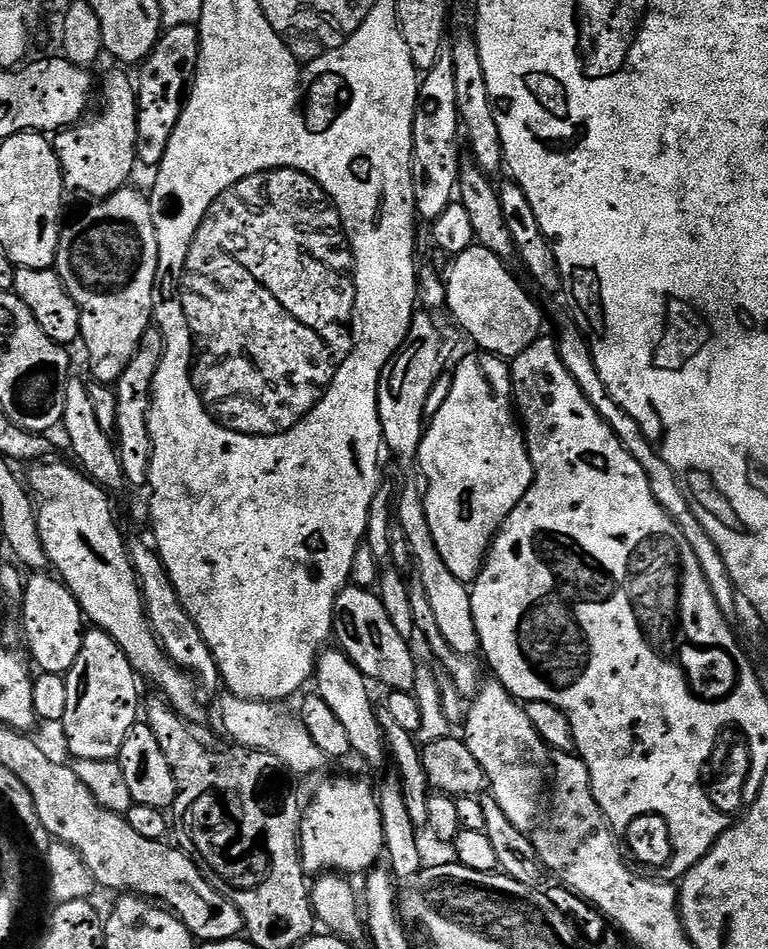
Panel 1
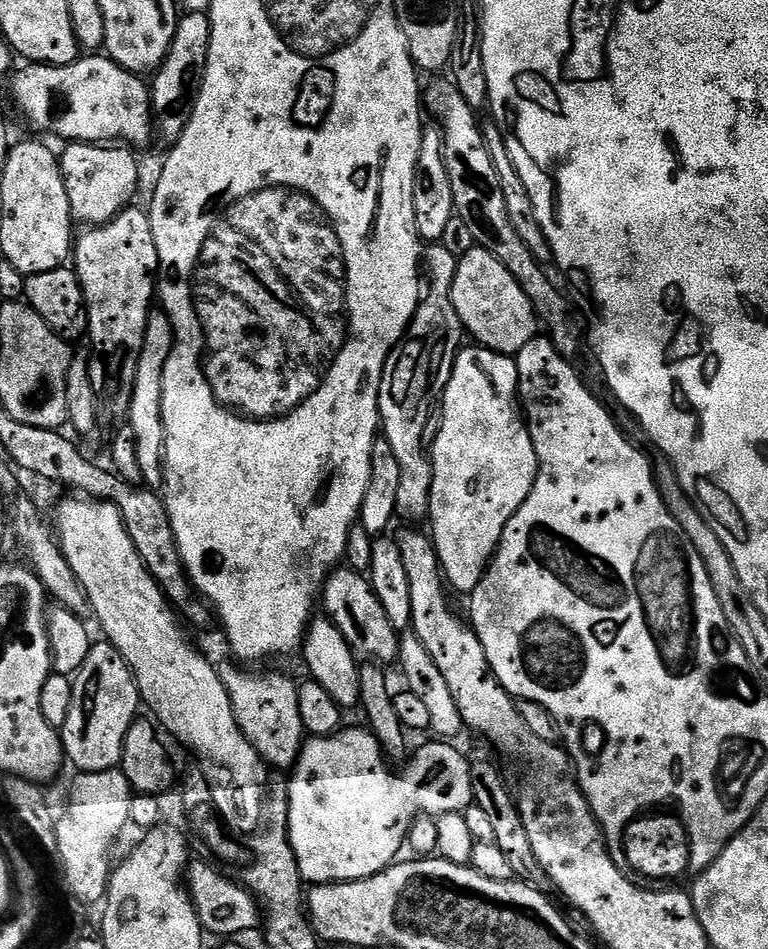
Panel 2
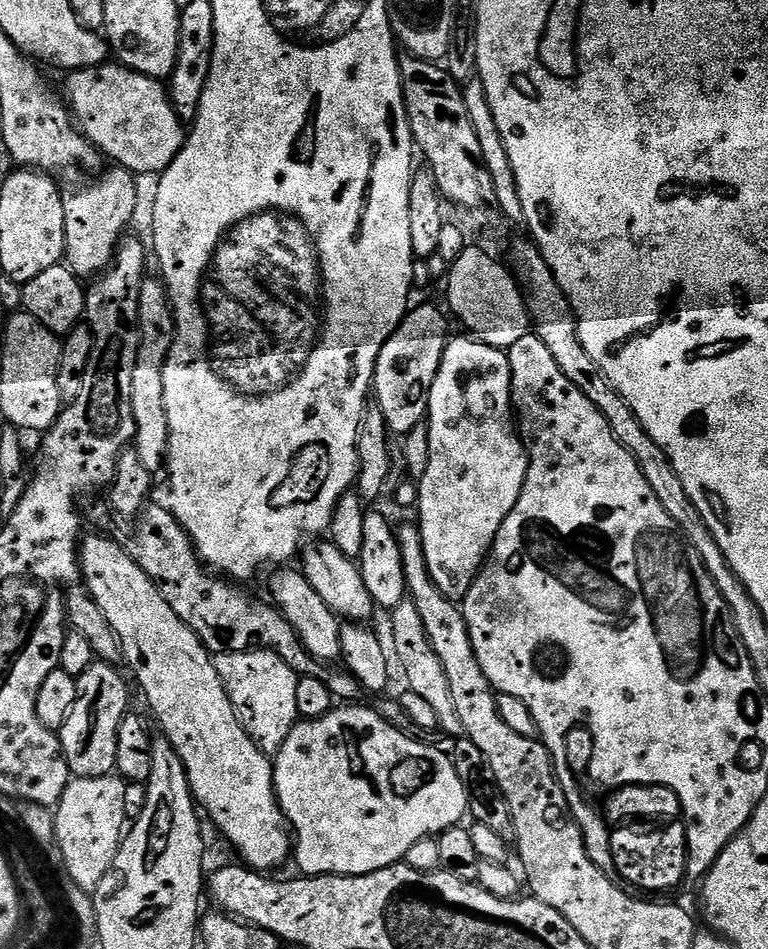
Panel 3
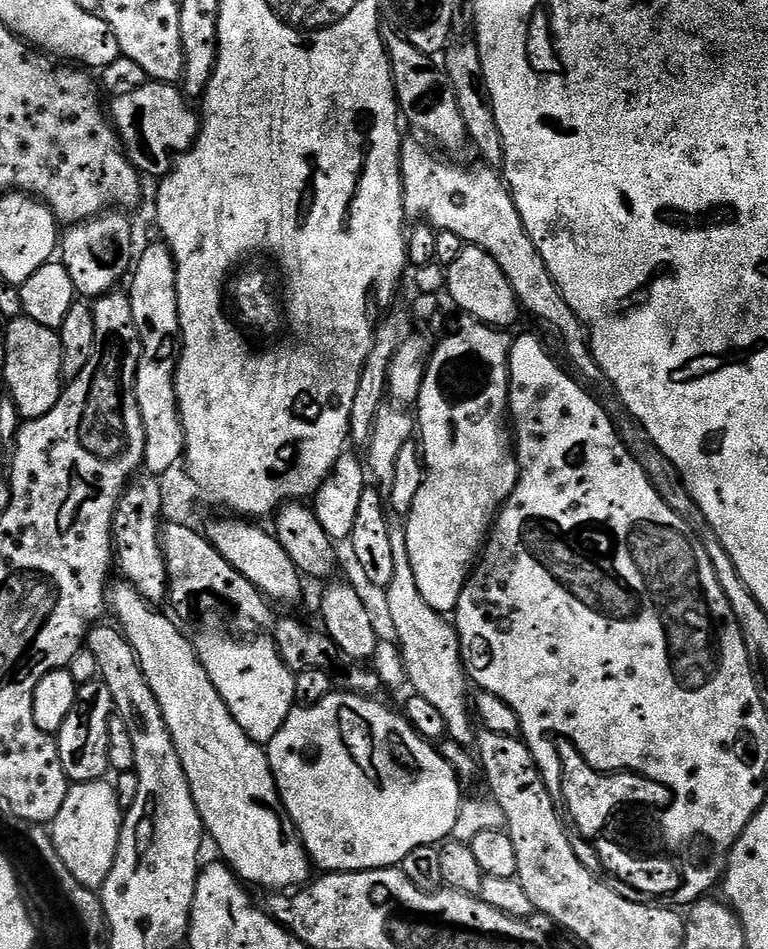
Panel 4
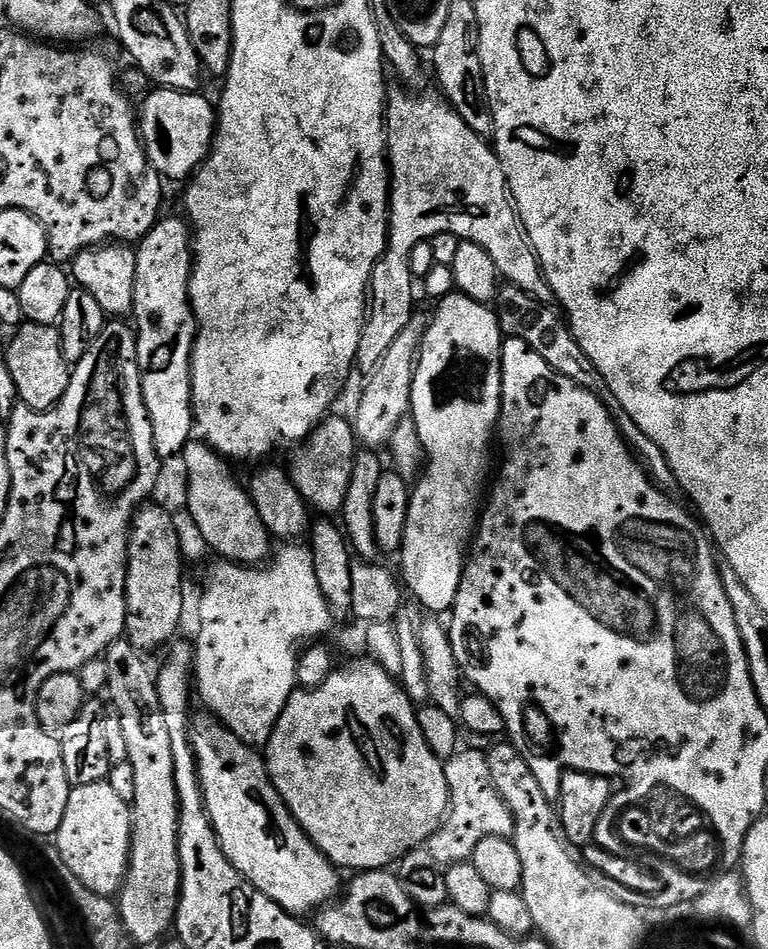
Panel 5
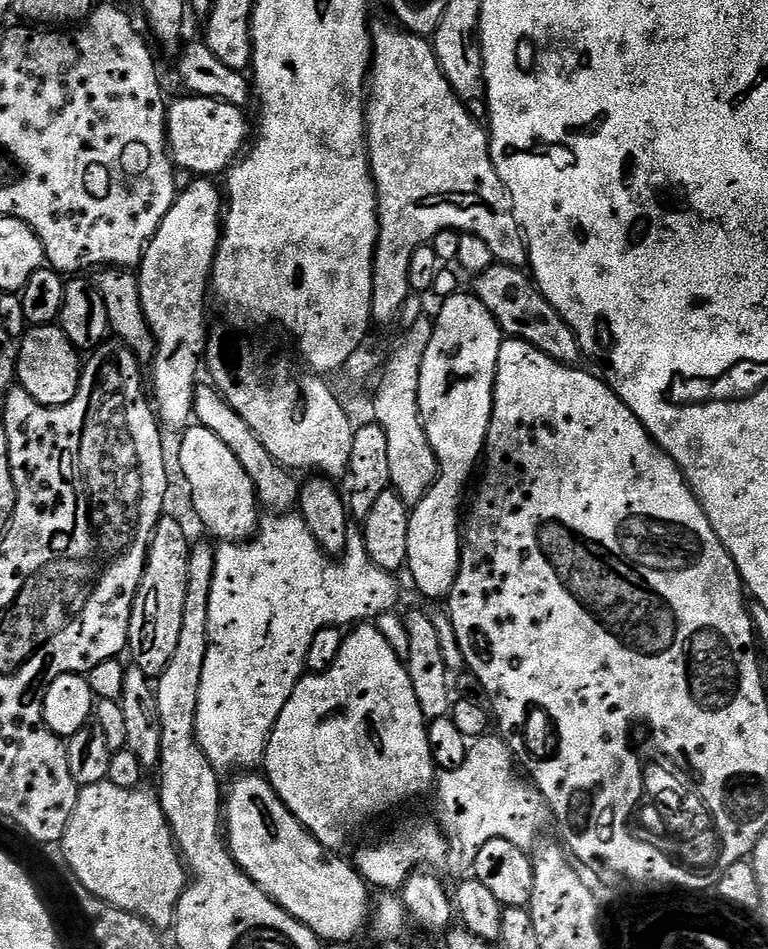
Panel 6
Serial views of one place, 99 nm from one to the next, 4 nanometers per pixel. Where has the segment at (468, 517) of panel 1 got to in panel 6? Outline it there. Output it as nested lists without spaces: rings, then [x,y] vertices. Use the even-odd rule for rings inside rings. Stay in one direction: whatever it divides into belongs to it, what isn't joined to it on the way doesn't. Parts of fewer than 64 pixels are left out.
[[[461,290],[452,296],[445,296],[439,301],[440,313],[434,316],[434,327],[432,329],[432,337],[430,338],[430,346],[426,346],[426,354],[422,358],[422,374],[420,375],[420,385],[418,386],[418,402],[420,403],[420,417],[424,423],[424,429],[428,435],[430,446],[436,455],[436,463],[438,471],[436,481],[430,486],[430,490],[422,499],[411,509],[408,521],[410,522],[410,531],[407,534],[407,571],[410,574],[419,590],[419,592],[428,598],[445,599],[453,588],[458,574],[458,566],[460,565],[460,541],[462,539],[462,508],[460,512],[460,499],[464,496],[464,487],[468,484],[468,479],[472,476],[472,471],[477,471],[478,465],[481,463],[484,455],[484,443],[488,437],[488,427],[490,426],[490,418],[492,417],[492,391],[496,385],[496,367],[498,366],[498,350],[502,343],[502,333],[498,322],[494,315],[490,314],[490,310],[483,305],[482,301],[468,290]]]

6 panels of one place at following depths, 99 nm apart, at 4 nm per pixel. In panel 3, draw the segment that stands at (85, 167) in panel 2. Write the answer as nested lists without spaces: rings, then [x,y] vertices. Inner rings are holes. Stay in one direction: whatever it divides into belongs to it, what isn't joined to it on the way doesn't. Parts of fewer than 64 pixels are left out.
[[[112,166],[112,169],[101,180],[96,180],[93,184],[88,184],[85,188],[64,196],[64,260],[75,276],[95,278],[116,259],[116,250],[126,236],[124,231],[127,230],[128,223],[136,216],[136,203],[140,200],[136,180],[137,177],[127,168]]]

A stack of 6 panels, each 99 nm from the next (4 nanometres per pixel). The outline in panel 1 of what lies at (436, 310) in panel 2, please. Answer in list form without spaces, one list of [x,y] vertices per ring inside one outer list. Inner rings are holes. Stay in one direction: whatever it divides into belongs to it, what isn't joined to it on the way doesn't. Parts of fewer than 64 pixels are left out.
[[[428,310],[417,311],[412,317],[408,337],[400,347],[396,357],[386,366],[380,379],[378,390],[378,410],[380,425],[384,435],[383,443],[400,460],[415,461],[420,455],[420,443],[426,431],[426,398],[434,390],[434,382],[445,375],[448,359],[452,356],[452,340],[440,329],[433,313]],[[408,484],[404,493],[398,496],[398,520],[404,523],[403,539],[408,541],[411,561],[420,574],[418,582],[426,590],[430,598],[430,606],[434,609],[434,618],[446,642],[460,654],[476,656],[480,652],[478,626],[474,626],[474,610],[472,609],[472,593],[469,585],[462,583],[454,574],[450,574],[450,566],[442,562],[442,554],[438,554],[438,545],[434,542],[434,534],[430,534],[430,518],[426,518],[424,505],[425,489],[416,484]]]

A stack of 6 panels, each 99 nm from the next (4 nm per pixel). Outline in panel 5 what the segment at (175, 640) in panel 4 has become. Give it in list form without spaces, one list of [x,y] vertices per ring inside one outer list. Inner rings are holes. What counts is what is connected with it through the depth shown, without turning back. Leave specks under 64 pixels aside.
[[[211,714],[193,715],[192,717],[192,745],[196,751],[196,761],[200,764],[200,784],[204,790],[204,804],[208,807],[208,817],[212,820],[212,828],[216,832],[216,838],[220,841],[220,849],[226,854],[226,858],[230,861],[237,870],[246,877],[246,879],[253,884],[259,892],[266,894],[266,898],[270,898],[276,905],[283,908],[285,912],[293,914],[304,914],[300,912],[312,912],[323,909],[325,906],[331,905],[333,901],[337,899],[340,888],[340,876],[335,864],[332,861],[327,860],[319,848],[317,848],[315,842],[308,837],[304,832],[304,828],[292,817],[292,811],[284,805],[284,799],[278,794],[278,790],[274,786],[274,782],[268,776],[268,765],[261,753],[257,751],[253,745],[245,742],[245,740],[239,740],[231,730],[224,727],[215,716]]]

